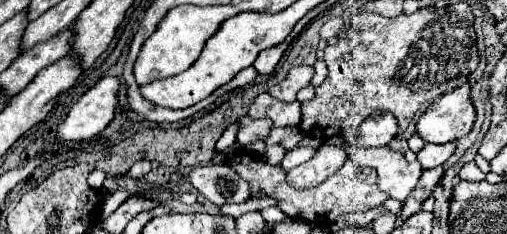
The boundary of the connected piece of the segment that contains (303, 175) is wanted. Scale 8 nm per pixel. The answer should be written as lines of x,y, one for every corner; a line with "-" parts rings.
323,144
323,146
319,146
317,154
311,160
307,160
305,164
289,170
287,182
295,188
317,186
325,178
339,172
339,168
343,168
343,164
347,160
349,160
349,156
347,156
347,146
345,144
339,144
339,146

